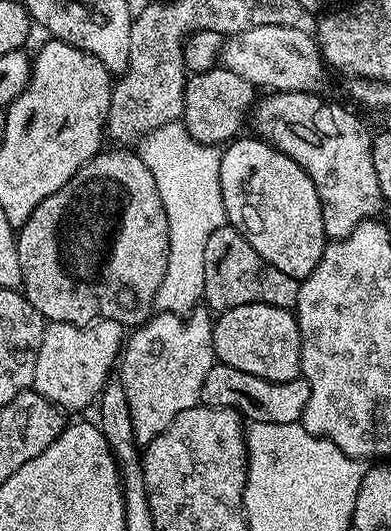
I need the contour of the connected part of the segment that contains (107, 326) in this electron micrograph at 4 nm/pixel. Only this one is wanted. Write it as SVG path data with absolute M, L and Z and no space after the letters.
M110 318L87 326L49 322L43 332L43 344L39 344L39 360L35 360L32 389L62 411L85 410L89 405L90 409L114 373L126 338L126 327Z

